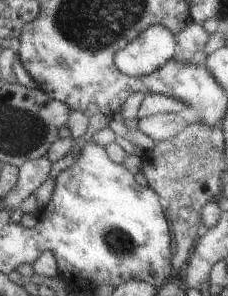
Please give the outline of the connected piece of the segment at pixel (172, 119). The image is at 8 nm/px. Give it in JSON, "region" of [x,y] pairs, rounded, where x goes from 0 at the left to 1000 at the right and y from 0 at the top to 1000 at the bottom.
{"region":[[[772,382],[675,385],[614,399],[601,419],[601,436],[680,480],[750,470],[816,429],[816,405]]]}

